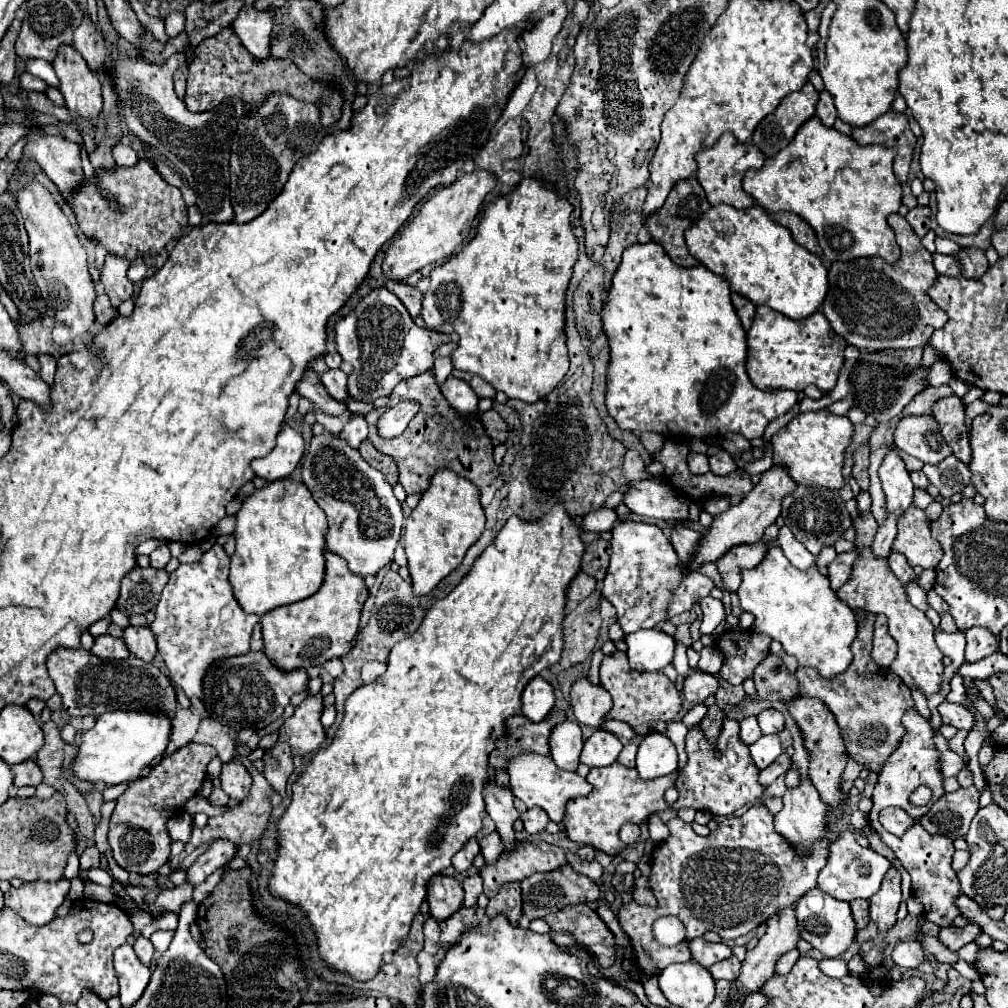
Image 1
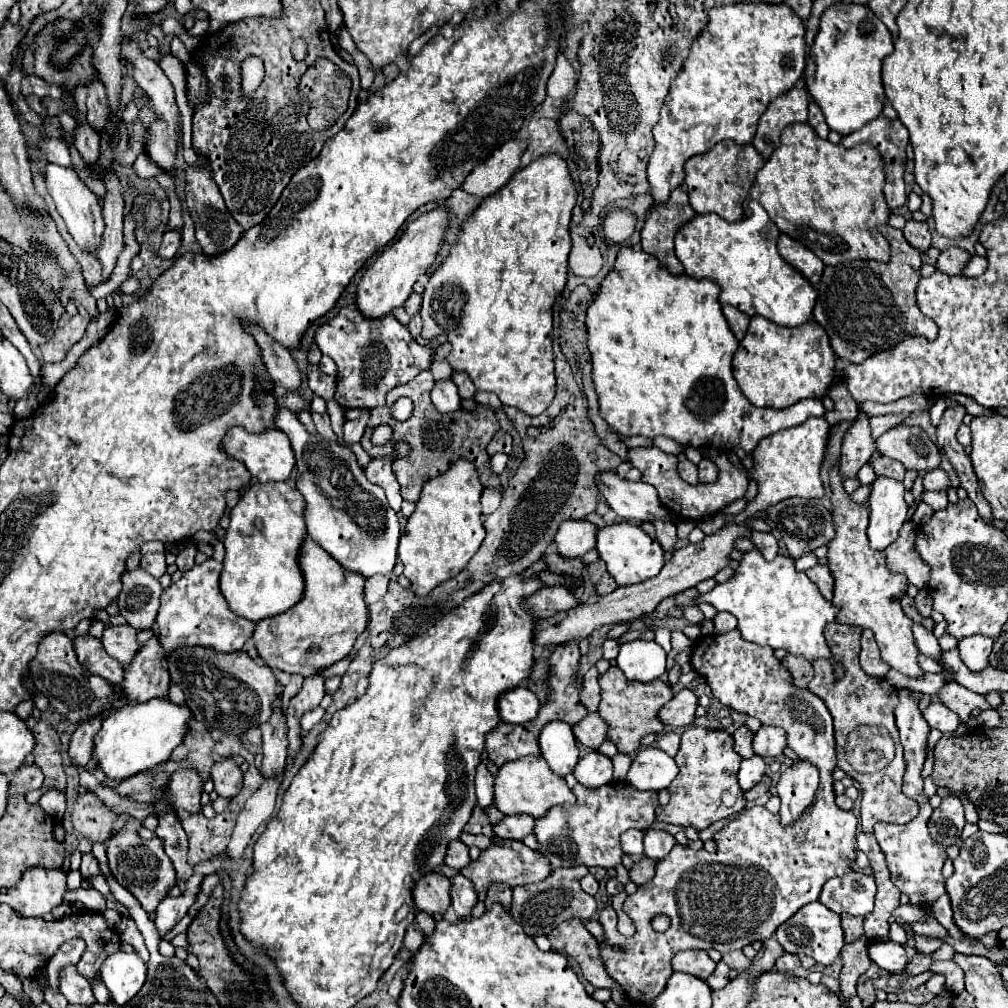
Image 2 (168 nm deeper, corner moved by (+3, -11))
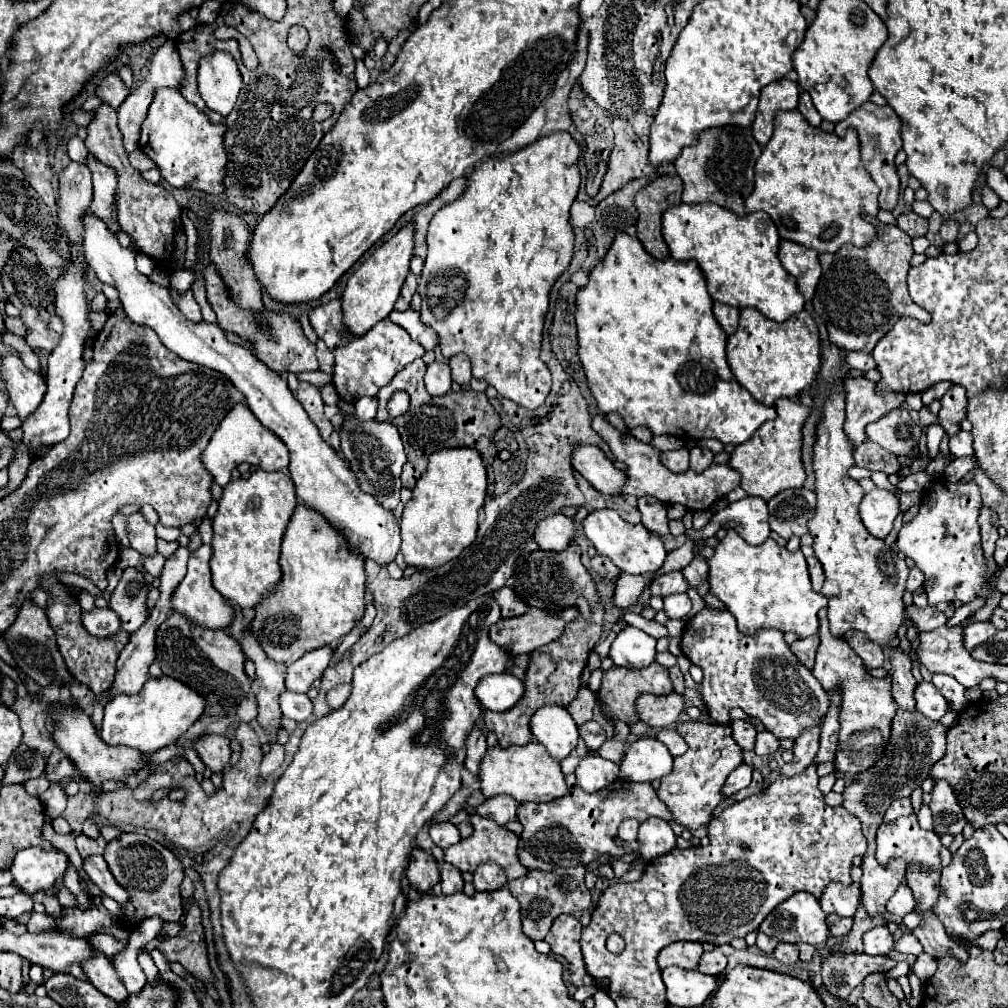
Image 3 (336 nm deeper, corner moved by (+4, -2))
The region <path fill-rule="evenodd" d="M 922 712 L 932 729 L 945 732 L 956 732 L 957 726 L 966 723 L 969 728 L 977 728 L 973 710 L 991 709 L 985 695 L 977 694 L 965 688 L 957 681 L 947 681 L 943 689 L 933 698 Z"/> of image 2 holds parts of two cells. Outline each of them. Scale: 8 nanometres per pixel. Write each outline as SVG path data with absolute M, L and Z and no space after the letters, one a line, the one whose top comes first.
M947 681L938 693L938 700L959 716L961 723L966 723L969 728L977 728L973 710L991 709L985 695L977 694L965 688L957 681Z
M933 698L930 703L922 712L925 720L929 723L929 727L940 730L943 732L942 734L956 732L955 730L960 724L959 716L940 702L938 698Z

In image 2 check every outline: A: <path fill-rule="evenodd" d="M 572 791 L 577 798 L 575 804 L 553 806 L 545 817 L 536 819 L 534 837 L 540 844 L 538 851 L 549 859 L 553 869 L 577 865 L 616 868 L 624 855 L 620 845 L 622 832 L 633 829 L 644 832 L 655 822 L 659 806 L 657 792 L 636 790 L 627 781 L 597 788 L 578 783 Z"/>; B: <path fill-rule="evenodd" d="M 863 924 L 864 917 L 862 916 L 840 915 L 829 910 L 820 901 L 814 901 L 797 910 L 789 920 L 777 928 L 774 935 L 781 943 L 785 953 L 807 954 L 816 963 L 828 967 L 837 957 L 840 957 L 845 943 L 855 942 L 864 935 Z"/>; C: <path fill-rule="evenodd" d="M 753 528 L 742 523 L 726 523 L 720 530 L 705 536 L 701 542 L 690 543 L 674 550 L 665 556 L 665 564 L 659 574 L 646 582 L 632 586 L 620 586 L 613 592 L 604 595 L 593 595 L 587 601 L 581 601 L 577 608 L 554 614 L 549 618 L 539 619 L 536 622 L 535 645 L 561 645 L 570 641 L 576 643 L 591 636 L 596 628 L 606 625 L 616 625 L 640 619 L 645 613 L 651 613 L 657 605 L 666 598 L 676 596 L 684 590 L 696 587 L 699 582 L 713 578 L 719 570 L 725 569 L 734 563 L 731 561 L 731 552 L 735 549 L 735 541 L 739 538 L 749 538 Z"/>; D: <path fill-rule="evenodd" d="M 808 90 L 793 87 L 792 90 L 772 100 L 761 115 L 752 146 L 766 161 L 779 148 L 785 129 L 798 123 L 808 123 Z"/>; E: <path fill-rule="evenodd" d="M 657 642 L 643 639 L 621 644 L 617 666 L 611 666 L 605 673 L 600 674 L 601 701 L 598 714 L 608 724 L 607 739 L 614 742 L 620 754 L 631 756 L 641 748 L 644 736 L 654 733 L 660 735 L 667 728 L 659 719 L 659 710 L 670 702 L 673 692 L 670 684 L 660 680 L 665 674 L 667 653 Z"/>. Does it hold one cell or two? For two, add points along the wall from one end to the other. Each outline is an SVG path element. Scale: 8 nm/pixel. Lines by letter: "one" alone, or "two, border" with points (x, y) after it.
A: one
B: two, border (841, 915), (840, 925), (845, 942)
C: one
D: one
E: two, border (617, 665), (629, 680), (645, 682), (659, 679)

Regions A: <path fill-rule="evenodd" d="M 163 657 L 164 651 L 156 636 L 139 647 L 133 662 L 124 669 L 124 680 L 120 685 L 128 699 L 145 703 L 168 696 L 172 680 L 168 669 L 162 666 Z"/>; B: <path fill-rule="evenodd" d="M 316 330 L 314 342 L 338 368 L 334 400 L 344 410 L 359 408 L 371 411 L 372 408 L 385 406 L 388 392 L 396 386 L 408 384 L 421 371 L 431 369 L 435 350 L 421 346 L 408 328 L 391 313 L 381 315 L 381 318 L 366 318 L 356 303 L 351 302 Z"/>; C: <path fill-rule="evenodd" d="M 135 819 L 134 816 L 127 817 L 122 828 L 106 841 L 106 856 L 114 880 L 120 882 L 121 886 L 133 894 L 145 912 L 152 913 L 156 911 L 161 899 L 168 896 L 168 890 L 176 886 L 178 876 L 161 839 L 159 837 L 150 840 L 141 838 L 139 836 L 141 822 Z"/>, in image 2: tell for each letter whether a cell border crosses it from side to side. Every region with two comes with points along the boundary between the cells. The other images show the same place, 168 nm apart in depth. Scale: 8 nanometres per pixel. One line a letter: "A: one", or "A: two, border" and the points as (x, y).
A: one
B: one
C: one

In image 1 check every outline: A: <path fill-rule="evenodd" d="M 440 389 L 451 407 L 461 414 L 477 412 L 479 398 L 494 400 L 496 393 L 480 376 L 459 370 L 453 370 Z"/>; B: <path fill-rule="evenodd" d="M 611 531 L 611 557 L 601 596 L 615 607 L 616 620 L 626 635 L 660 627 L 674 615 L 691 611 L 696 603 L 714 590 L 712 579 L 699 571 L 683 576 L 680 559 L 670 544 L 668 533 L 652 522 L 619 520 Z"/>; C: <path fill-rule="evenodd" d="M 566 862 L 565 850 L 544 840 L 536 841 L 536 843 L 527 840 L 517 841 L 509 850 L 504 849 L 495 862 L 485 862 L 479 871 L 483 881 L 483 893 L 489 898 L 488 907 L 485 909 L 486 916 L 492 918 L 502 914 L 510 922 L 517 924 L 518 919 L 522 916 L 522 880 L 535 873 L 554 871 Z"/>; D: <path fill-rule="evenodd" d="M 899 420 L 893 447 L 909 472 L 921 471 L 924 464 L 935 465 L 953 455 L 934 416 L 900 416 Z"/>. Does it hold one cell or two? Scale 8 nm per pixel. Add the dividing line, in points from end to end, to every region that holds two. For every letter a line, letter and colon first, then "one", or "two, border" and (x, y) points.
A: two, border (451, 374), (465, 380), (478, 398)
B: two, border (683, 576), (671, 592), (671, 599), (666, 607), (666, 616), (668, 618)
C: two, border (520, 882), (509, 881), (504, 883), (489, 898)
D: two, border (895, 448), (900, 448), (925, 463)

